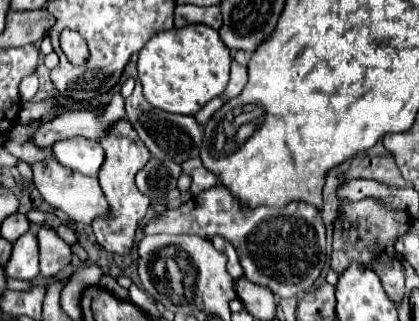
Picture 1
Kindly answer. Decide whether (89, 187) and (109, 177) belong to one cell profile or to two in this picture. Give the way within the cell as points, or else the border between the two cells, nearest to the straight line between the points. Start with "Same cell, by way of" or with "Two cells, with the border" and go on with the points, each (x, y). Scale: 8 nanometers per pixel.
Two cells, with the border (91, 226), (94, 219), (106, 216), (109, 211), (109, 203), (102, 191), (98, 176)

